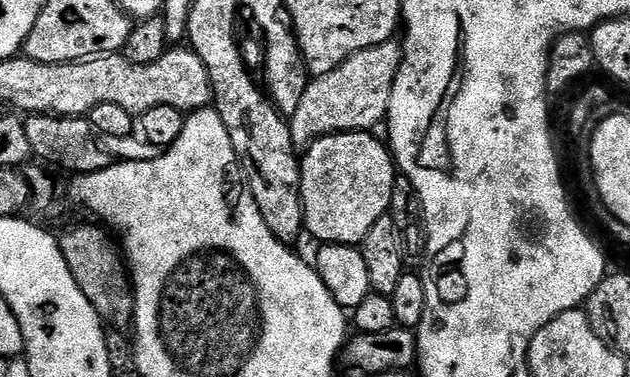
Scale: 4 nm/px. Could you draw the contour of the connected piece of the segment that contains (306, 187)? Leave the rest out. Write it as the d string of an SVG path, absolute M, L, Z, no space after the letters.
M353 132L351 134L327 134L325 138L319 138L313 142L311 146L303 151L300 160L300 195L304 201L304 228L310 235L313 234L317 238L317 243L327 244L329 242L340 242L343 246L356 246L363 242L366 232L370 232L370 228L374 228L374 224L379 218L385 217L389 213L392 205L392 193L394 192L394 184L398 177L398 167L390 153L389 147L383 141L380 142L375 138L372 132Z

